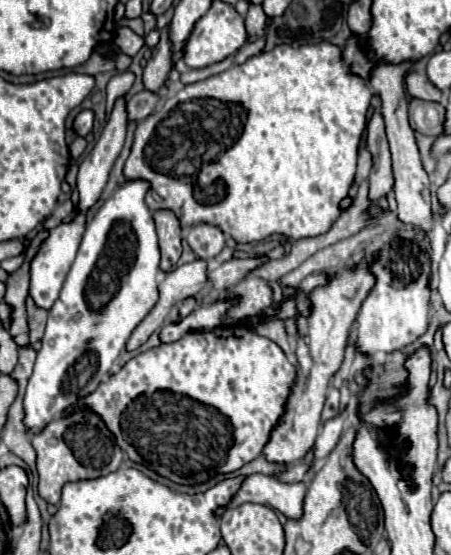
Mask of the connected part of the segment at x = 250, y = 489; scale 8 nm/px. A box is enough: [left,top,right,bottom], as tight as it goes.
[228,474,306,520]

